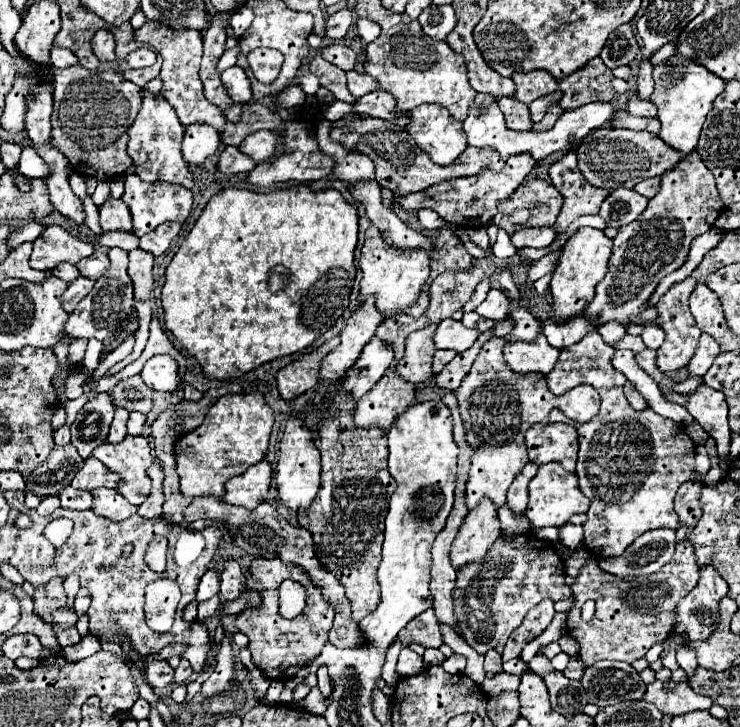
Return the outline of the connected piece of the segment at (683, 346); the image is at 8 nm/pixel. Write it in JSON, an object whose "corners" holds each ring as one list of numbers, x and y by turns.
{"corners":[[685,278,683,282,677,282,669,288,669,292,665,296,661,296,661,300,657,302,657,310,659,310,659,318,657,324,665,330,665,342,661,344,661,348,657,350,657,360,661,364,661,372,671,372,677,368,683,368,689,364,691,354,695,352,697,346,697,338,701,336,701,330,695,324,693,314,689,312,689,294,693,292,693,286,697,282,693,282,693,278]]}

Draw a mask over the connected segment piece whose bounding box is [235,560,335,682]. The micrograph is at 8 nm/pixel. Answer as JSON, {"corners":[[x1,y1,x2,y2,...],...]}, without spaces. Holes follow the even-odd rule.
{"corners":[[253,560,251,572,253,572,251,586,263,592,263,602,257,608,241,612,243,620,235,620,235,628,249,638,249,652,257,668,263,670,267,678,285,682,293,678,309,660,315,660,321,654,323,646,327,644,327,634,331,630,335,610,323,600,321,590,317,590,317,586,309,582,309,576,295,564,285,564,281,560],[285,578,297,580,307,590,305,612,291,620,285,620,277,612,277,586]]}

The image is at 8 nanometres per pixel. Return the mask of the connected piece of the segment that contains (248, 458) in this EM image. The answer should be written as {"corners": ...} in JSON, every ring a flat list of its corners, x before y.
{"corners":[[249,392,249,394,227,394,219,398,207,412,205,420,201,426,195,430,187,432,181,436,173,448,175,460,177,460,177,474,181,480,181,494,189,498,199,498,199,496,215,496,223,498,225,494,225,482,233,476,239,476,241,472,247,470,249,464,257,464,265,458,267,444,269,444,269,434,273,428,273,410,267,406,265,398,261,392]]}

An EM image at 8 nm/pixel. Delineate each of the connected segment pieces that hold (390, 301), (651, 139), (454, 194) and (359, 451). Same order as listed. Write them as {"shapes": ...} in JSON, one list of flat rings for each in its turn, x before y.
{"shapes":[[[369,226,365,232,365,242,361,248,361,258,359,258,359,268,363,272,361,286,359,286,359,300,363,302,365,298,373,296,375,298,375,308,385,316,391,318,407,308,411,308,417,300,419,294,423,292,423,286,427,284,429,278,429,256,427,254,409,254,409,250,393,250,393,246,381,242,379,230,375,226]],[[597,128,593,130,579,146,577,146,577,160,579,172,585,174,587,182,597,188,615,190,617,186,635,186,641,180,663,176,665,172,673,170,681,162,681,154,671,146,665,146,659,136,653,136,645,130,627,130,627,128]],[[517,154,505,162,505,168,501,172,491,172,485,170,477,176,469,178,457,178,457,180,447,180,439,182,435,186,429,186,427,190,421,192,411,192,411,194,395,194,395,200,401,204,405,210,419,210,419,208,431,208,435,210,441,218,445,218,451,224,459,224,461,228,477,228,477,226,487,226,489,220,497,214,497,204,505,198,509,198,525,180,525,176,533,170,537,164,535,158,529,158,529,154]],[[347,394,335,396,333,404,341,406,341,414,337,414,337,422,325,422,321,426,321,488,313,506,301,510,297,518,299,526,309,528,313,534,321,566,343,584,353,606,351,618,361,622,379,602,375,574,381,562,383,520,393,494,393,478,387,470,387,436,377,434,377,430,357,430,353,426,355,402]]]}

